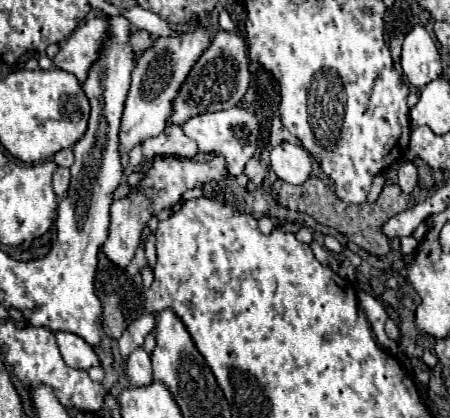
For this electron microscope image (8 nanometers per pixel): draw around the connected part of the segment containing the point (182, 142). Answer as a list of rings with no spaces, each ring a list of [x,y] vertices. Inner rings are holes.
[[[168,124],[164,132],[160,132],[154,138],[148,138],[142,142],[144,158],[152,160],[158,156],[174,156],[174,158],[194,158],[198,154],[198,146],[194,140],[190,140],[180,126]]]

